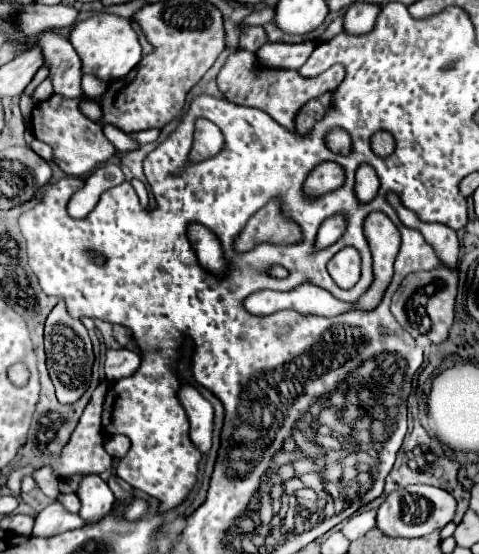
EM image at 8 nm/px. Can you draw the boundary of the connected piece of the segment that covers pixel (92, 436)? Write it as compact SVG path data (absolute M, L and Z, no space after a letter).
M100 383L96 387L96 391L92 393L92 399L88 403L88 407L84 409L78 427L74 429L70 441L64 445L60 457L52 463L56 475L72 475L72 473L102 473L108 471L114 463L114 459L106 453L104 449L104 433L102 433L102 403L104 403L104 393L106 393L106 383Z

